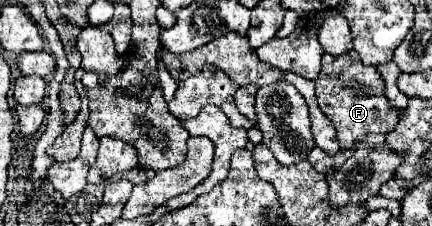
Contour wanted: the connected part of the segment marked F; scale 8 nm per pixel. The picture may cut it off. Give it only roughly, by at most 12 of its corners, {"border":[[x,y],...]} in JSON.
{"border":[[322,56],[320,110],[340,150],[388,134],[400,116],[376,66]]}

